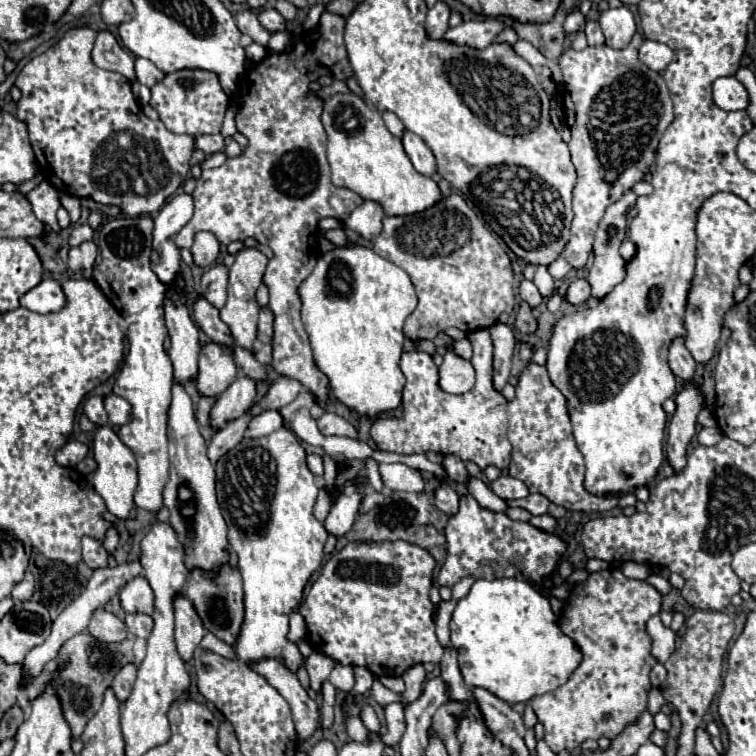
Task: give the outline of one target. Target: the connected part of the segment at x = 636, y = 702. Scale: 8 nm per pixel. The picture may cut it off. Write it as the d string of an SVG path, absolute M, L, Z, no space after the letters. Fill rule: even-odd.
M618 568L594 572L572 590L566 608L560 616L560 628L582 650L582 664L574 670L574 674L564 686L530 700L538 722L544 726L544 740L554 754L558 754L560 750L576 750L586 738L598 740L606 736L612 740L630 722L634 722L634 718L638 718L642 710L646 710L646 696L652 688L650 670L656 664L656 658L650 654L652 640L646 632L646 622L648 618L660 612L660 604L662 594L654 586L642 580L626 578ZM606 714L610 714L610 720L602 720Z

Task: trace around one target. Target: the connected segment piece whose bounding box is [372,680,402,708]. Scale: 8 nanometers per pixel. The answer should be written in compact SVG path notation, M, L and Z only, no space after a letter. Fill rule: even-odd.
M374 680L372 696L374 696L374 700L376 700L382 708L386 708L386 706L388 706L388 704L392 704L392 702L402 702L402 694L396 694L396 692L392 692L392 690L384 688L378 680Z

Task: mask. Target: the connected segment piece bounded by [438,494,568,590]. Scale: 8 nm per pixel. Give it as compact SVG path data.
M468 494L460 498L460 510L448 520L446 526L446 562L440 568L438 584L454 586L466 576L474 578L518 578L532 584L536 590L544 590L544 580L556 570L568 544L554 532L544 532L528 522L510 520L506 514L480 508Z

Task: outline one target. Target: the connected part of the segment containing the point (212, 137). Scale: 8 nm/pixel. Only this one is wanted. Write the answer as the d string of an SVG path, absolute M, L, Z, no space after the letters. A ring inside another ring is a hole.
M202 134L196 138L196 148L206 154L214 154L224 150L224 136L222 134Z

